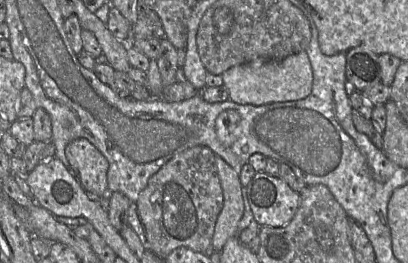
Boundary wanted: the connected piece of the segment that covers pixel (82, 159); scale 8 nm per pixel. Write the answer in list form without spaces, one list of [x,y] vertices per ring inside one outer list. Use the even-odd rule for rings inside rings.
[[[79,138],[67,146],[66,157],[83,188],[94,198],[106,198],[109,162],[98,148],[86,138]]]

